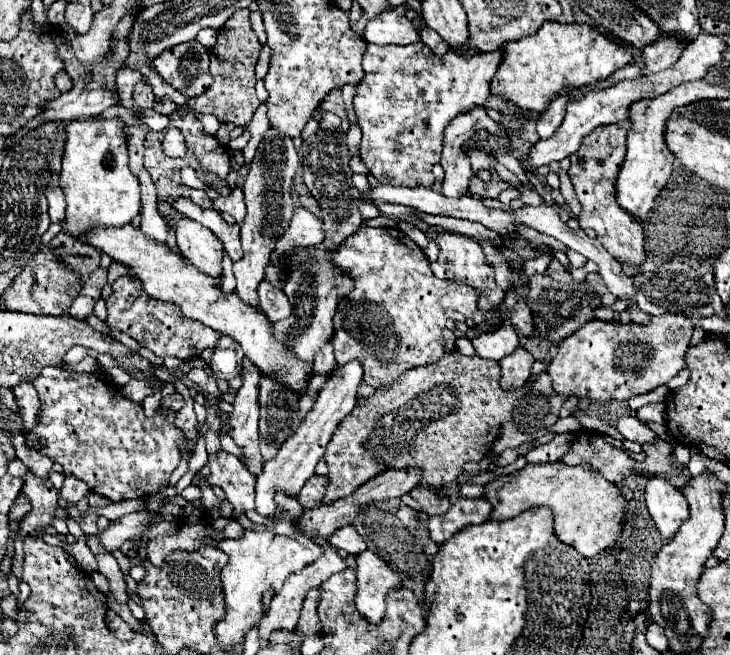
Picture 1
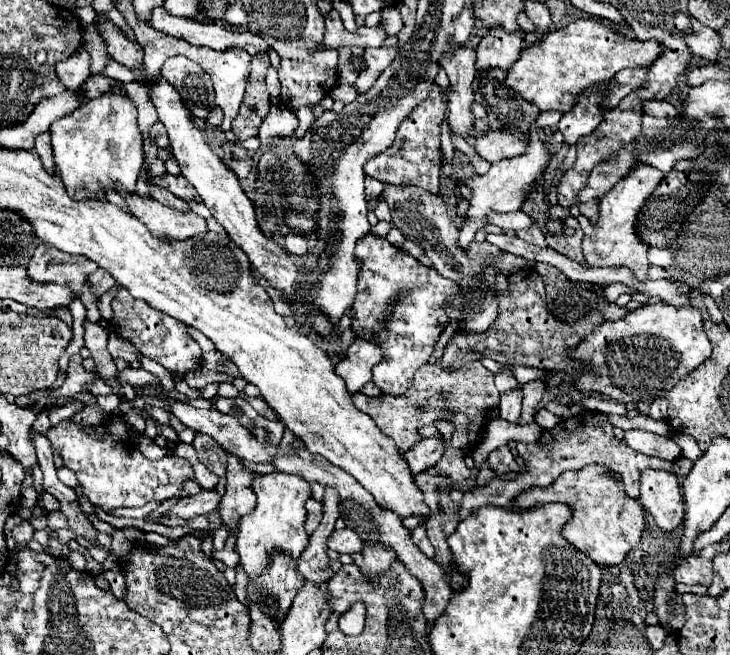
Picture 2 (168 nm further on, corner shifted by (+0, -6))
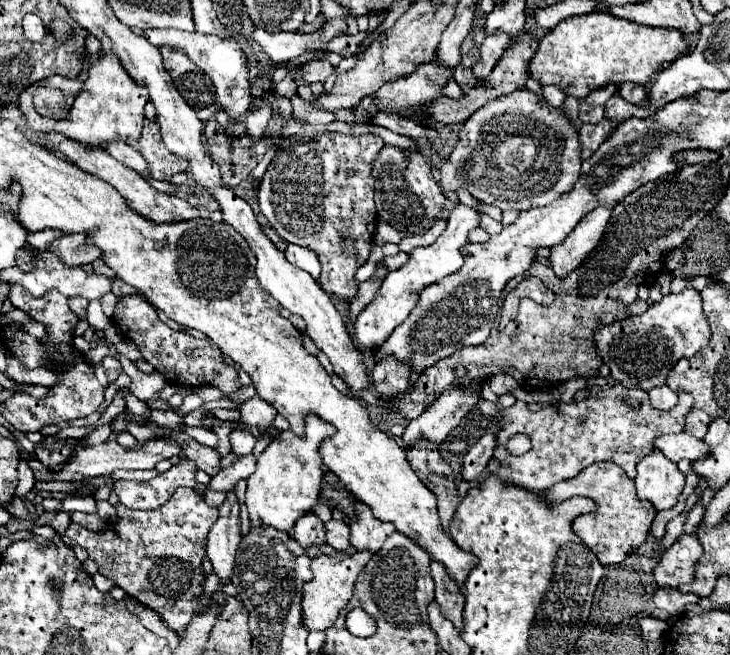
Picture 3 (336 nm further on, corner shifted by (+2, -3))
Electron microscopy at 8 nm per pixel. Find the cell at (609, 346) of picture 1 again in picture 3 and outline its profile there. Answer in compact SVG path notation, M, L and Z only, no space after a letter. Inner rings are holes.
M687 286L679 294L663 296L663 300L649 306L649 310L641 316L617 320L595 332L597 350L601 352L603 362L611 368L611 376L627 388L639 386L643 390L665 384L669 368L673 368L679 358L689 358L697 350L705 348L707 342L709 326L703 314L703 300L699 290L693 286ZM669 358L673 358L673 364L667 364Z

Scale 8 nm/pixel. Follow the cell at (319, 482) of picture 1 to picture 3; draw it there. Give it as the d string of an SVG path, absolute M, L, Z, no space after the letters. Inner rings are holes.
M305 512L293 528L293 538L303 548L321 546L321 544L325 544L325 526L313 512Z

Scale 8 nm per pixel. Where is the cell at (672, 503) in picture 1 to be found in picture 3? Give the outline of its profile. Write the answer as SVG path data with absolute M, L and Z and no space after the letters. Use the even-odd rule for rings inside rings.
M655 448L637 464L635 486L641 500L649 500L657 510L669 510L677 504L685 478L677 464Z

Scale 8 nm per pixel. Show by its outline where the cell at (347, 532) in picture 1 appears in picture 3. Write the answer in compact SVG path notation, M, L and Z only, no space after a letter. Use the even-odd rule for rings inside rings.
M329 520L325 524L327 530L327 544L331 544L335 550L343 552L347 550L349 544L349 526L345 520Z

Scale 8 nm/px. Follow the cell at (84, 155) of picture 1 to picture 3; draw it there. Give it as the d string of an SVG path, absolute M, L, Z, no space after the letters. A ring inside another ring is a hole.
M99 54L99 60L91 64L87 72L87 80L77 94L77 100L65 120L59 120L55 126L57 132L87 142L91 146L99 146L107 140L139 140L143 128L143 108L149 100L149 92L145 86L139 86L127 70L121 66L115 54Z

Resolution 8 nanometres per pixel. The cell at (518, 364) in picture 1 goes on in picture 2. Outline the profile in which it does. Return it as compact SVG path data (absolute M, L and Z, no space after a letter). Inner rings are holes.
M517 385L511 391L501 393L501 403L499 403L499 417L517 423L519 413L521 413L521 399L523 399L523 387Z

